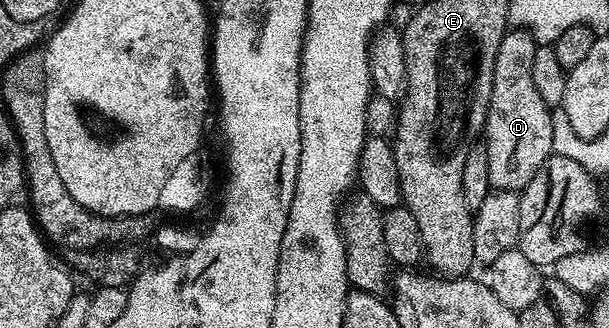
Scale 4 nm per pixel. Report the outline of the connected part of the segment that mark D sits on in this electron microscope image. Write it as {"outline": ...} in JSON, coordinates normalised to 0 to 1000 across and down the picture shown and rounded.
{"outline":[[[836,85],[818,131],[818,180],[811,180],[811,265],[805,277],[801,360],[793,427],[805,485],[805,558],[810,579],[829,576],[854,588],[883,534],[883,509],[908,476],[906,332],[890,314],[877,265],[877,155],[883,128],[865,88]]]}

